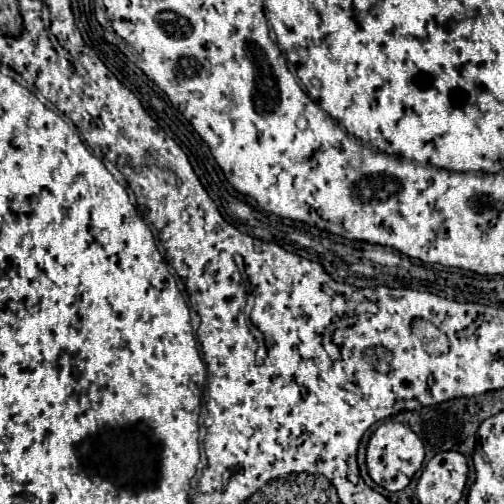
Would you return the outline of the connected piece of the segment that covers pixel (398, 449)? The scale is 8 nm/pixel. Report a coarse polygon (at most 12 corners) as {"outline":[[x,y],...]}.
{"outline":[[383,422],[367,444],[369,476],[403,490],[425,448],[409,426]]}

